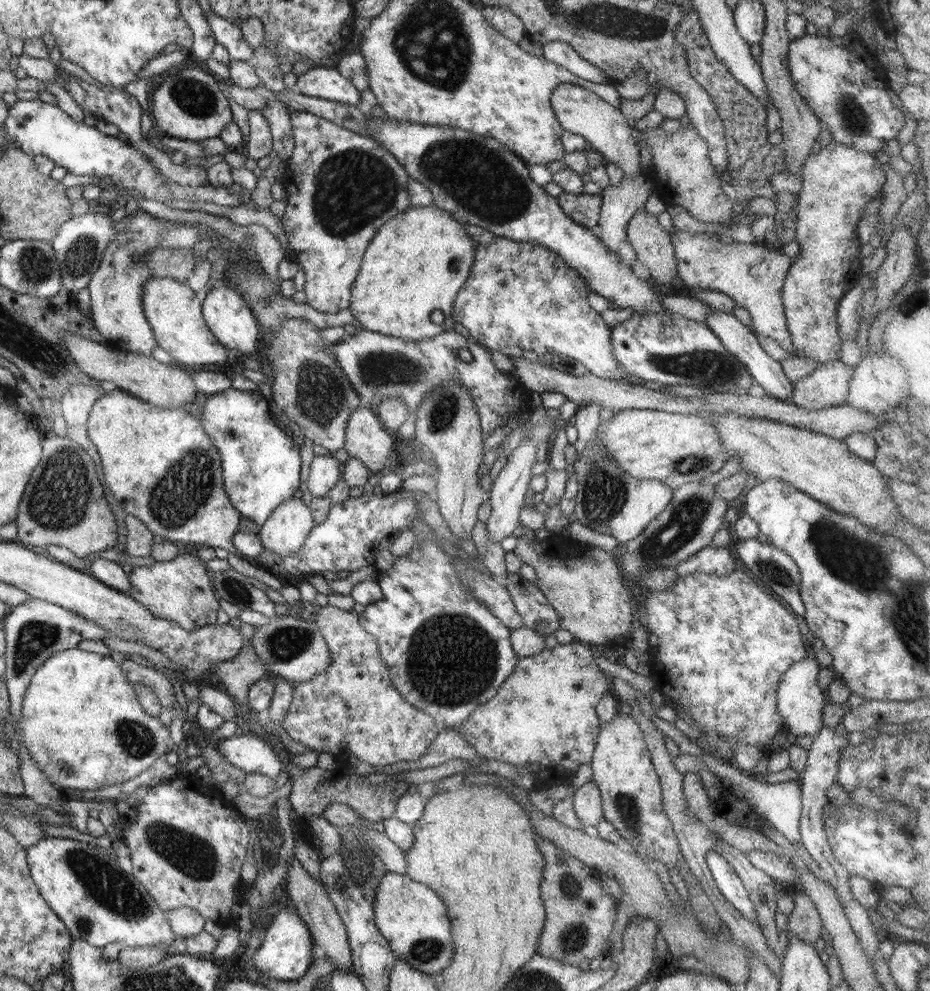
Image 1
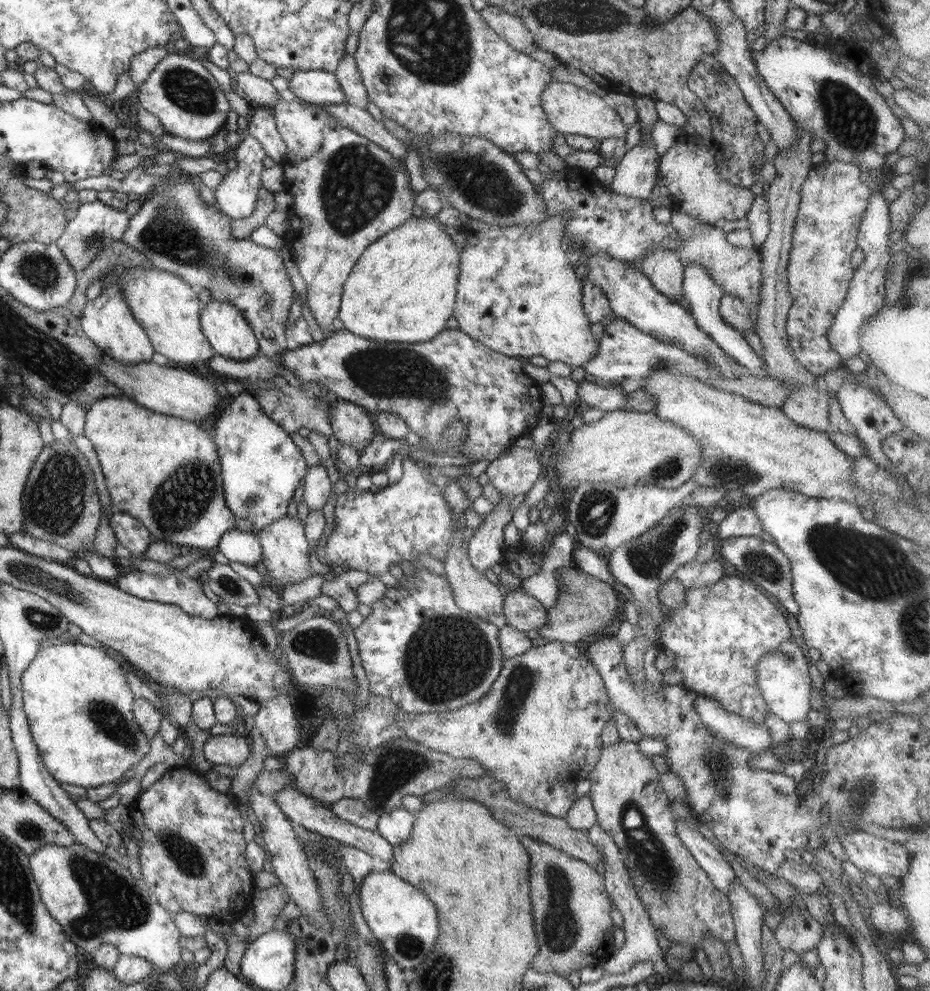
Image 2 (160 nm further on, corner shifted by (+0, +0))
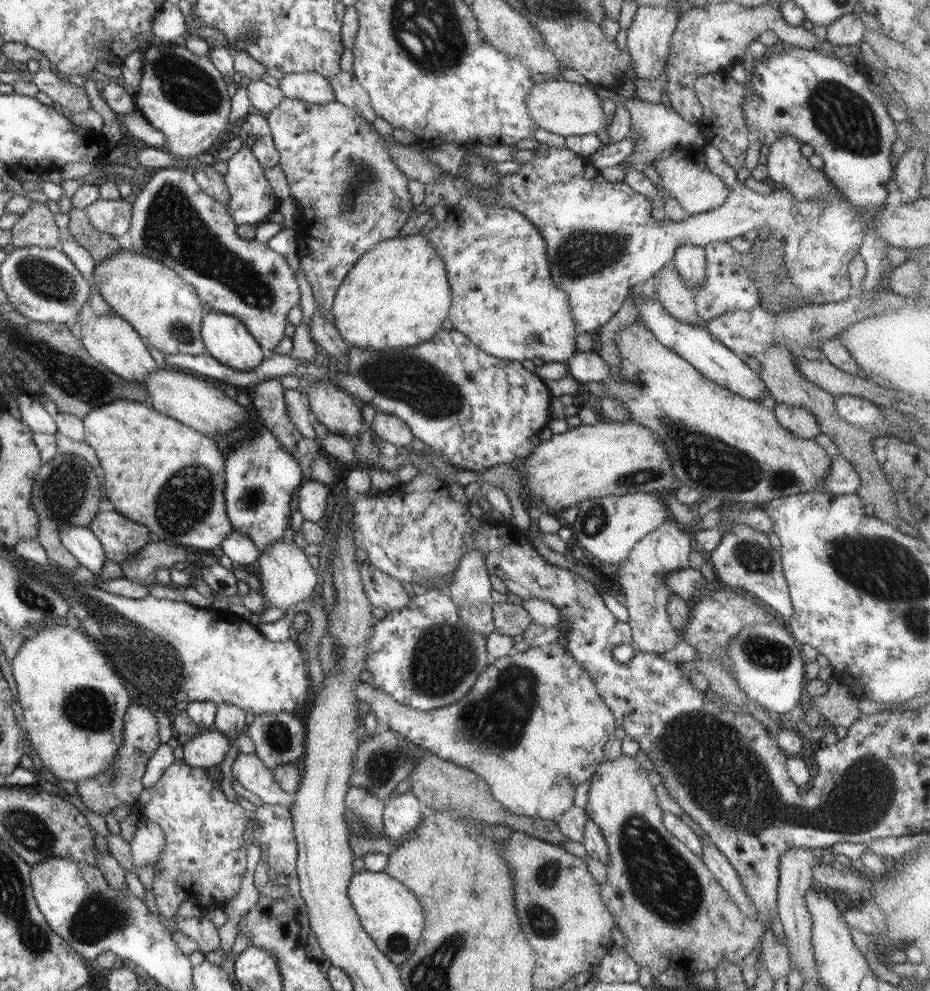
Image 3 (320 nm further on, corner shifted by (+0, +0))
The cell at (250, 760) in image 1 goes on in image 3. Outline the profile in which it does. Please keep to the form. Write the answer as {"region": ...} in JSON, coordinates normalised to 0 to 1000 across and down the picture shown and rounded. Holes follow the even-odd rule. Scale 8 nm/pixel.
{"region":[[[220,736],[197,751],[197,768],[218,776],[237,773],[247,750],[247,743],[231,736]]]}

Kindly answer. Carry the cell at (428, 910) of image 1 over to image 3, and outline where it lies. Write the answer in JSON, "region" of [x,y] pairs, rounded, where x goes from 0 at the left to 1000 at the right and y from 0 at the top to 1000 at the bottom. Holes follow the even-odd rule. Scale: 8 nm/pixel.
{"region":[[[388,878],[381,880],[373,894],[373,903],[385,922],[388,933],[424,973],[438,970],[449,955],[456,936],[454,913],[442,898],[414,880]]]}

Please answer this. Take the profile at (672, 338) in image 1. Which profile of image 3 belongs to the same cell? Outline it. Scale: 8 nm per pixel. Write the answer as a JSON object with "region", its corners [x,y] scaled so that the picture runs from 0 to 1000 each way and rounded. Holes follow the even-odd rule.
{"region":[[[642,352],[630,355],[620,354],[606,366],[611,370],[612,377],[622,382],[624,386],[652,383],[657,372],[655,367],[642,356]]]}

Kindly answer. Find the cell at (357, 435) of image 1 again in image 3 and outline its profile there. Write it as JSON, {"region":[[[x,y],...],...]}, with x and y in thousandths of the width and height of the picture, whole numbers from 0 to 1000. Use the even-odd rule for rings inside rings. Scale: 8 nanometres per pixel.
{"region":[[[335,384],[327,386],[329,405],[332,413],[340,420],[340,424],[351,430],[351,432],[362,439],[368,439],[374,444],[378,444],[382,438],[386,438],[391,434],[389,428],[390,418],[388,417],[388,407],[362,390],[354,388],[351,384]]]}

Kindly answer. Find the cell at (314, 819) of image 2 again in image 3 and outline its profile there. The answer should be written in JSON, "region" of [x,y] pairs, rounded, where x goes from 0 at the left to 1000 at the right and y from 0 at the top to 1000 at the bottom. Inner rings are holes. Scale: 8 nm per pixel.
{"region":[[[256,760],[249,772],[249,781],[252,787],[281,804],[286,811],[306,813],[313,817],[316,800],[302,796],[295,788],[294,776],[288,775],[274,760]]]}

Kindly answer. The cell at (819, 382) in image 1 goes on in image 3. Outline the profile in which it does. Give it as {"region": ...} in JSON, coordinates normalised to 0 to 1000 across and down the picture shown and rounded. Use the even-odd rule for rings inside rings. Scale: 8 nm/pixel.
{"region":[[[833,407],[830,413],[839,430],[849,434],[858,442],[874,442],[883,437],[876,420],[861,410]]]}

